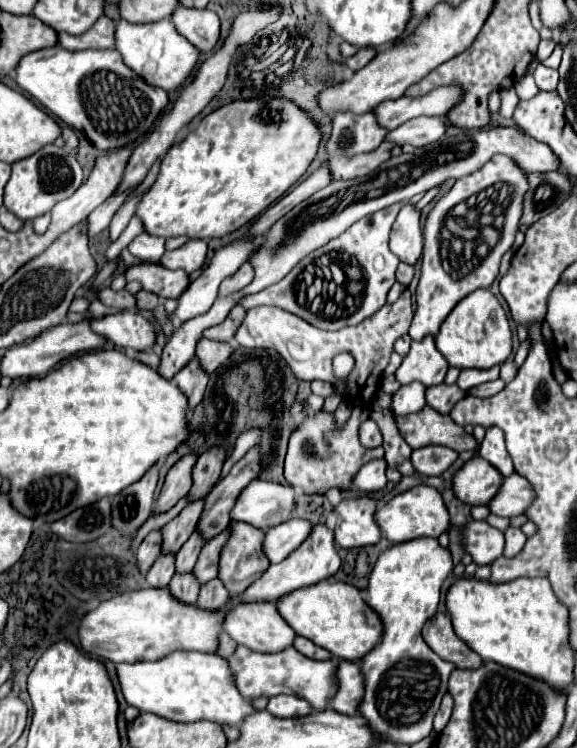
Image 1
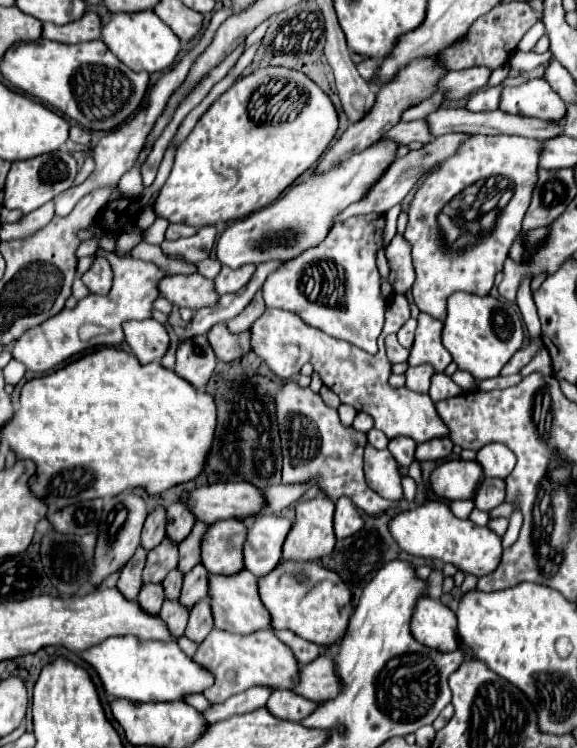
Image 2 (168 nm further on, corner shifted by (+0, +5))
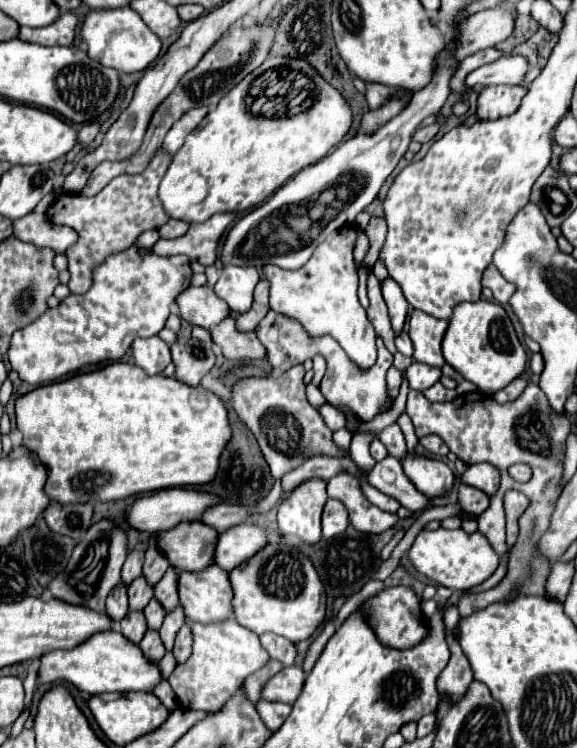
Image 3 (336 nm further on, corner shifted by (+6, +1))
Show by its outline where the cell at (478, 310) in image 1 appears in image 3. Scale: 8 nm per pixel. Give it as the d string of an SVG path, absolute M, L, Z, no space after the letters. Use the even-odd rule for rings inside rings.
M465 301L453 307L443 337L443 357L463 379L475 383L487 395L503 389L509 381L519 377L527 361L527 353L515 335L509 315L501 305L491 301Z

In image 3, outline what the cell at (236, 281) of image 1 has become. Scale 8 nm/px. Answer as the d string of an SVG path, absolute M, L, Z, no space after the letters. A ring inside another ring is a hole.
M227 265L221 271L219 281L215 283L215 293L221 297L231 311L243 313L253 303L253 289L259 281L255 267L235 267Z

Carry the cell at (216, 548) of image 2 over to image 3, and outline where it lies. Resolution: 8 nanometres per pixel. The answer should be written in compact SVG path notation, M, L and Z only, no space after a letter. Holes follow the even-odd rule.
M181 523L169 531L159 533L159 549L169 557L171 565L181 571L197 573L215 563L215 545L217 545L217 531L203 523Z

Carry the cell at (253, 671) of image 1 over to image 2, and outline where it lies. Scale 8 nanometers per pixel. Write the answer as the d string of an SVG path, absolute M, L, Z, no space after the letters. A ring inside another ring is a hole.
M213 629L199 645L197 653L193 655L193 661L199 661L199 665L211 669L215 677L211 689L203 691L209 703L223 703L227 697L241 693L253 685L291 689L299 681L299 665L291 649L287 649L287 645L283 645L271 629L261 629L249 635L235 635L221 629Z

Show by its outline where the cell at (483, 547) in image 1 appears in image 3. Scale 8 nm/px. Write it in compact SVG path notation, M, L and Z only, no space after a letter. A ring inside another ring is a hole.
M443 527L437 531L421 529L411 549L407 551L407 557L419 573L449 587L451 591L465 591L477 587L487 577L491 577L493 571L499 567L499 557L491 549L487 537L479 531L469 535L463 529L443 529Z

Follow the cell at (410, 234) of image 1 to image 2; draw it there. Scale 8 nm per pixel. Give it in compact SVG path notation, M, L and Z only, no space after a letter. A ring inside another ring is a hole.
M395 235L393 241L389 243L387 251L387 263L389 263L389 283L395 293L405 293L411 289L415 281L415 271L411 265L411 245L403 239L403 235Z

